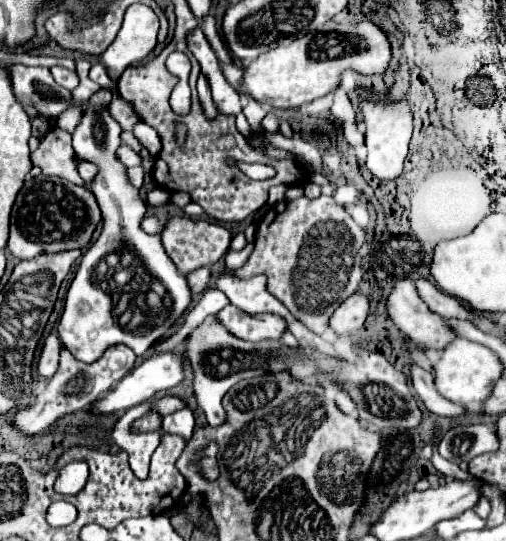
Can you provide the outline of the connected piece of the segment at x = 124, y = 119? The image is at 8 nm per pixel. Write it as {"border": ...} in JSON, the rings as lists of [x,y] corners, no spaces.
{"border":[[[113,94],[113,100],[111,100],[109,110],[113,112],[113,118],[121,124],[123,130],[131,130],[133,124],[137,124],[137,122],[141,120],[141,118],[137,116],[137,112],[133,112],[131,104],[125,102],[125,100],[121,100],[121,96],[117,96],[117,94]]]}

